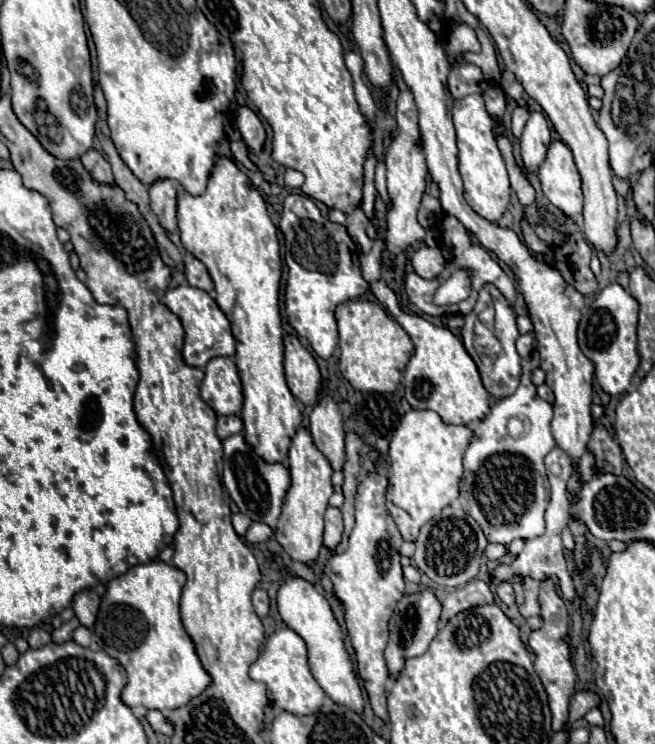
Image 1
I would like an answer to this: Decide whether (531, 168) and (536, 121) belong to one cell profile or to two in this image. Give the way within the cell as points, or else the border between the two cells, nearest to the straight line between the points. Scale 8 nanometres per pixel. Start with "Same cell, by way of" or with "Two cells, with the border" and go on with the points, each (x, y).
Same cell, by way of (528, 149)

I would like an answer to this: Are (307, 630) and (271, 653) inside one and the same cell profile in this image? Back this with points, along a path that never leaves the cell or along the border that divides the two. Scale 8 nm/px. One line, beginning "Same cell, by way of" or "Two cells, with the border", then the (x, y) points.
Two cells, with the border (282, 626), (294, 630), (306, 643), (310, 672), (316, 679), (316, 682), (322, 687), (326, 696)

